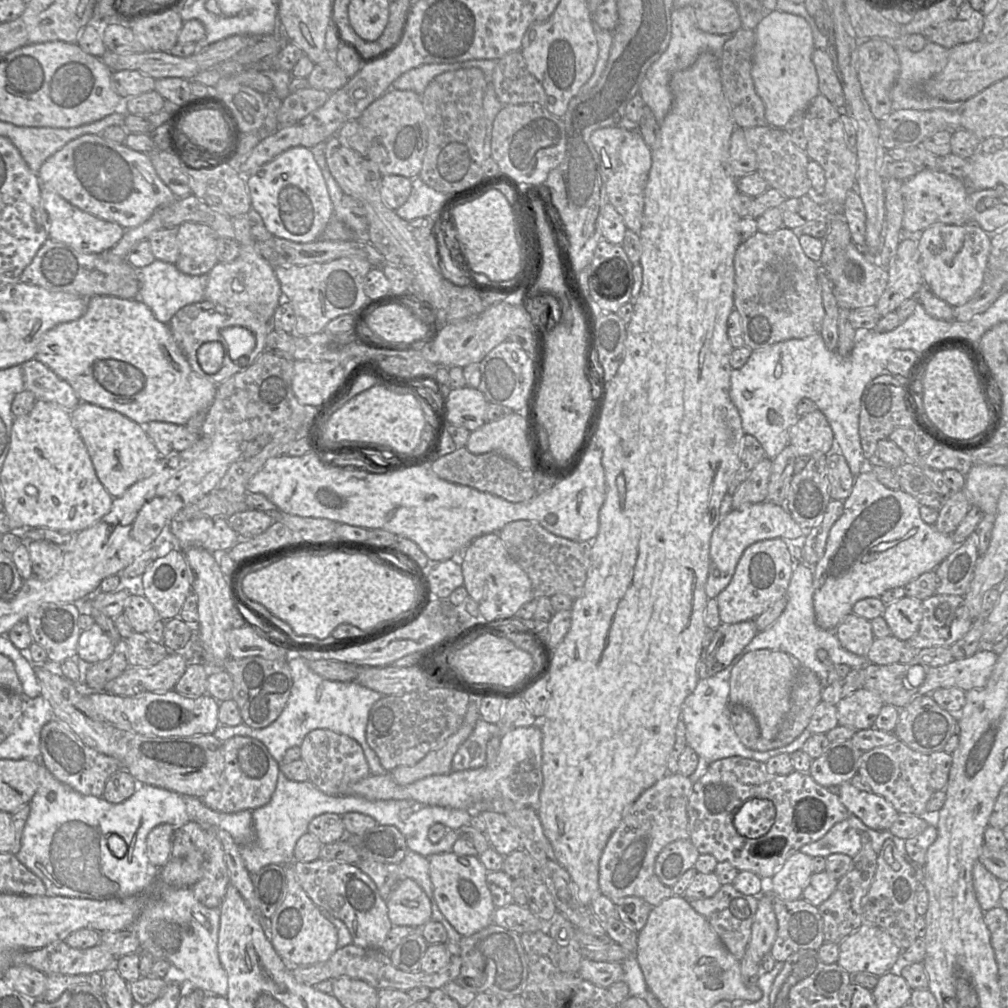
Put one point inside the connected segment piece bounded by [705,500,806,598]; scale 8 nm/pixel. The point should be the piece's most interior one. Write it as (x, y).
(740, 528)

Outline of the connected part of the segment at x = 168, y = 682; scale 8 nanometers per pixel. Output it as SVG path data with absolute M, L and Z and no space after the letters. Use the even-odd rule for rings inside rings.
M170 652L152 667L129 666L121 675L108 682L104 691L127 697L167 692L175 689L189 663L190 656L186 652Z

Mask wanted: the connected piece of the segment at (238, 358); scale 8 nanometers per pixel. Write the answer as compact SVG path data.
M230 326L220 331L226 343L226 352L229 358L236 364L240 364L240 371L250 367L255 359L252 359L252 349L255 346L255 336L245 327Z

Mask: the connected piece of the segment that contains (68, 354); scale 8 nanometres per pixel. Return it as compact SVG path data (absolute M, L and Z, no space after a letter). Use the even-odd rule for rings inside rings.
M91 297L80 318L58 324L42 336L34 358L67 381L80 401L115 410L141 425L151 421L185 425L198 412L208 410L217 392L213 381L199 376L191 368L168 324L158 321L151 309L138 298Z

